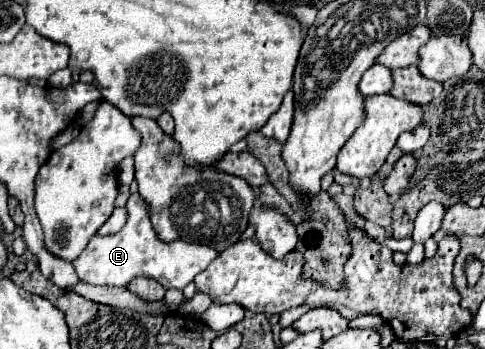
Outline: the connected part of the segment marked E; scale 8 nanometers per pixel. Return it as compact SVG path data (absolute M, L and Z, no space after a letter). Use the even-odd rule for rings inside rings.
M132 194L128 198L126 206L128 206L128 222L126 222L126 226L118 234L114 234L114 236L94 236L90 240L90 244L86 246L86 250L78 256L78 260L74 260L74 270L76 270L76 274L78 274L78 278L82 282L106 284L106 286L126 286L128 278L134 278L134 276L140 274L140 270L144 270L146 276L158 280L164 288L178 288L178 290L182 290L186 284L190 284L194 280L196 274L200 274L218 256L218 252L214 252L212 248L202 246L202 244L188 244L184 240L162 242L154 234L150 216L146 212L146 204L144 204L144 200L138 194Z

